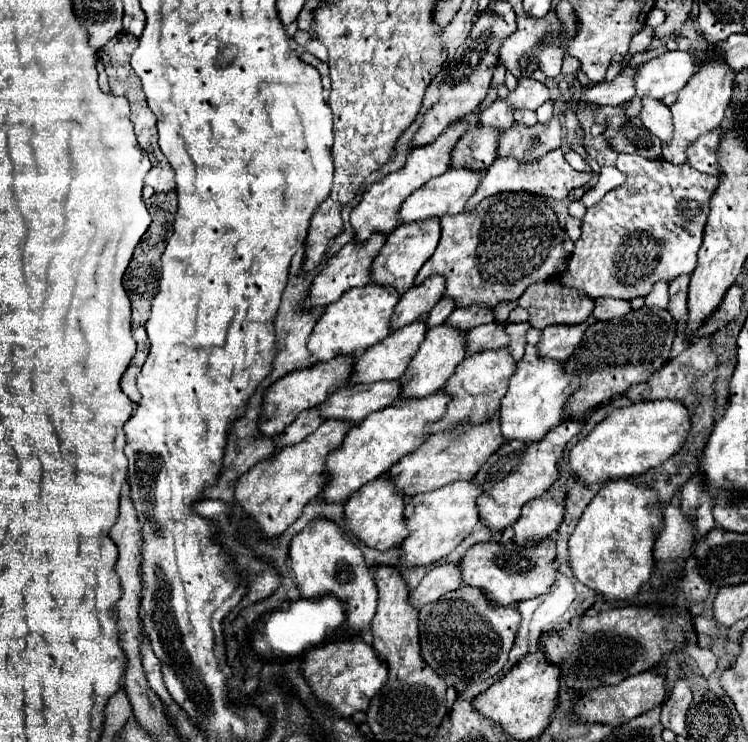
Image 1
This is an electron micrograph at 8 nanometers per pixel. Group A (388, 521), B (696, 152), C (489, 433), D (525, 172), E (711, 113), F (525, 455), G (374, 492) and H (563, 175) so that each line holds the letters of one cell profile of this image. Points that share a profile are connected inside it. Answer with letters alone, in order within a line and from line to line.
A G
B
C
D H
E
F

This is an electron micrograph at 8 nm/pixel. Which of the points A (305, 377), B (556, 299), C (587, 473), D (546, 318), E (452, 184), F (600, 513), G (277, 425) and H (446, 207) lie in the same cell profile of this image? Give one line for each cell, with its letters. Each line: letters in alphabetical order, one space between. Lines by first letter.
A G
B D
C
E H
F

